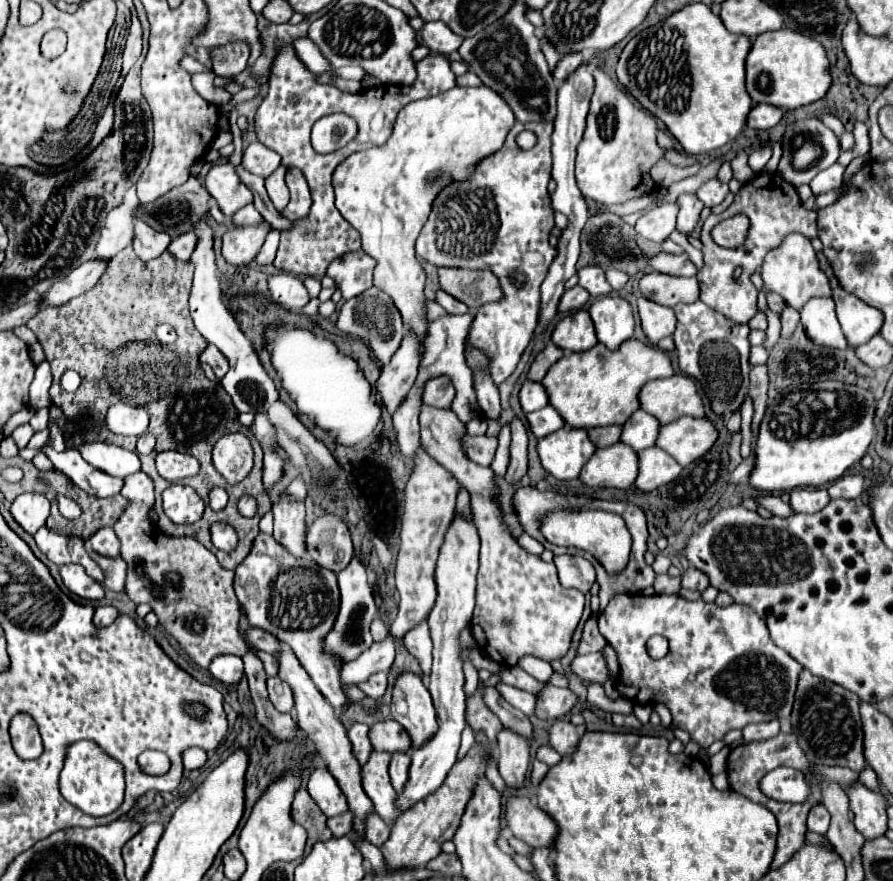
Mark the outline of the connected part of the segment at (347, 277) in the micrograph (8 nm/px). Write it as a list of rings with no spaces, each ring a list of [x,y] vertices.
[[[354,251],[334,259],[326,271],[328,277],[336,281],[336,287],[342,291],[344,299],[352,299],[372,287],[372,271],[376,261],[370,259],[364,251]]]

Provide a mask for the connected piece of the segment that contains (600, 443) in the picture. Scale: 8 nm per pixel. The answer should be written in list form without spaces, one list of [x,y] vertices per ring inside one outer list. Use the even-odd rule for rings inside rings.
[[[614,425],[594,427],[594,429],[588,429],[588,437],[596,447],[610,447],[610,445],[618,443],[620,431],[622,431],[622,427],[614,427]]]

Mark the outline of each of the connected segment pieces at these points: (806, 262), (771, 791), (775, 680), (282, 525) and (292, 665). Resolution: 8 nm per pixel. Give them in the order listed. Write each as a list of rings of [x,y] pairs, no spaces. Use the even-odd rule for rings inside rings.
[[[800,233],[786,235],[778,247],[766,253],[760,275],[764,281],[764,291],[778,293],[780,297],[784,297],[788,305],[796,309],[800,309],[810,297],[830,297],[830,285],[828,285],[826,275],[818,267],[814,247],[810,239]]]
[[[780,767],[766,773],[764,779],[760,781],[760,789],[770,799],[790,801],[790,803],[800,803],[810,795],[810,787],[804,775],[788,767]]]
[[[616,595],[598,615],[598,629],[620,657],[620,677],[616,685],[622,697],[638,703],[652,703],[652,699],[664,703],[674,723],[688,731],[692,741],[702,747],[712,745],[732,729],[744,729],[748,723],[786,719],[792,713],[802,665],[772,643],[766,621],[748,605],[734,603],[730,607],[718,607],[704,599],[688,601],[680,595]],[[652,635],[668,639],[670,651],[666,657],[652,659],[646,653],[644,643]]]
[[[280,493],[278,503],[272,507],[274,513],[274,539],[282,543],[292,555],[302,555],[306,523],[304,523],[304,501]]]
[[[284,645],[282,647],[282,653],[280,653],[280,679],[284,679],[292,691],[294,691],[294,699],[296,699],[296,721],[298,725],[302,727],[302,731],[306,731],[306,737],[314,743],[316,751],[318,751],[318,763],[322,767],[326,767],[332,777],[338,781],[342,793],[346,795],[348,799],[348,805],[350,805],[350,811],[354,813],[354,821],[352,821],[352,831],[356,833],[358,841],[362,841],[366,837],[366,817],[376,813],[374,811],[374,805],[370,803],[368,795],[364,793],[362,789],[362,777],[360,777],[360,765],[358,761],[354,759],[354,753],[352,753],[352,745],[350,745],[350,739],[348,739],[348,729],[344,727],[344,723],[340,721],[340,717],[336,715],[336,711],[330,707],[330,703],[326,703],[326,699],[322,699],[320,691],[314,687],[314,683],[310,681],[310,677],[306,675],[306,671],[302,669],[302,665],[298,663],[296,655]]]

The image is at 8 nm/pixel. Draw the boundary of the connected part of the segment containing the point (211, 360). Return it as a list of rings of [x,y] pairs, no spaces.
[[[208,345],[208,349],[200,355],[199,362],[210,365],[214,369],[214,373],[216,373],[218,379],[222,379],[228,373],[228,369],[230,369],[228,359],[214,345]]]

